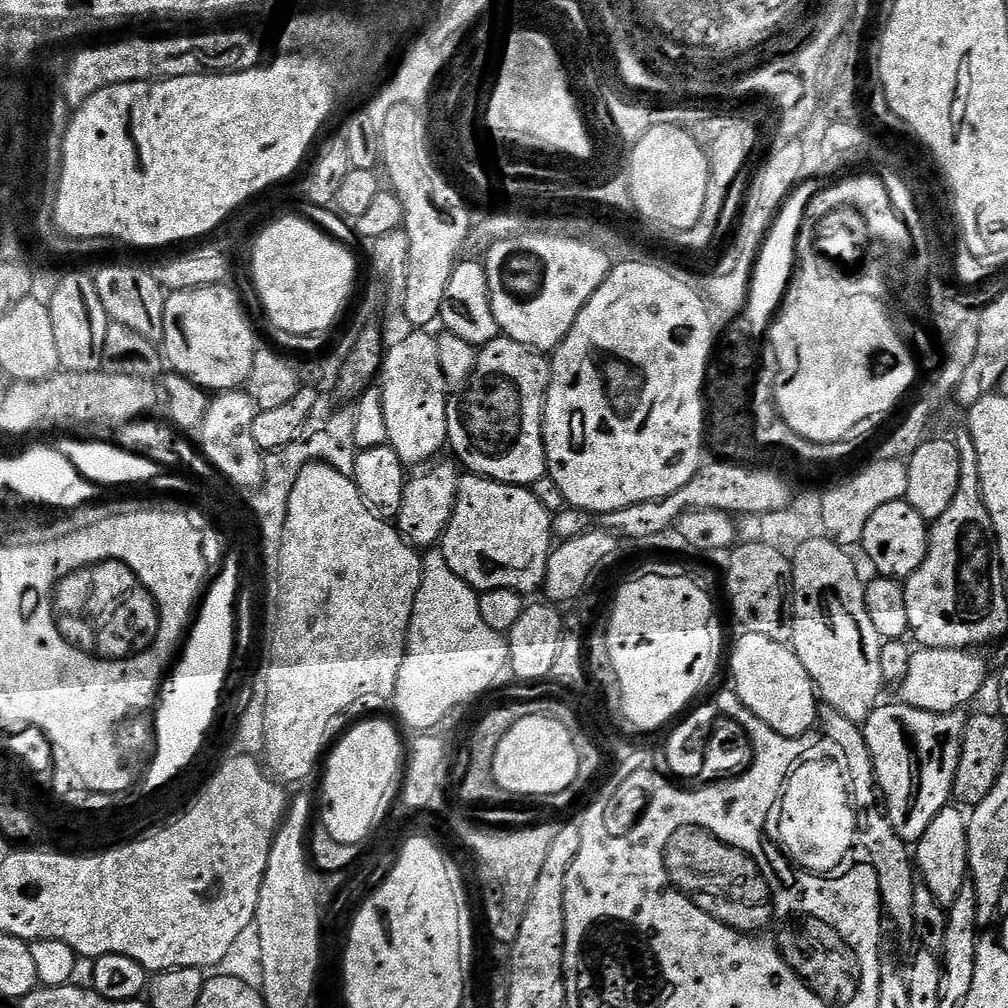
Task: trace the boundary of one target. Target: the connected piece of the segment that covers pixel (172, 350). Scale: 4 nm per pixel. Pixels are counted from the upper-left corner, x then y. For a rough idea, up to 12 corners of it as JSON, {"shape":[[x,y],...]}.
{"shape":[[228,286],[167,293],[162,355],[212,394],[257,347]]}

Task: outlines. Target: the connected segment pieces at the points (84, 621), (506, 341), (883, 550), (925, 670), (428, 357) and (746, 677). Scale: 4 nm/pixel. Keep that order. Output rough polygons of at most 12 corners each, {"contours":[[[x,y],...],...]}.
{"contours":[[[105,557],[52,581],[61,629],[126,654],[156,640],[156,610]],[[506,335],[477,351],[467,471],[545,479],[549,361]],[[907,500],[870,514],[862,549],[903,582],[928,553],[929,521]],[[920,648],[898,684],[899,703],[963,709],[983,690],[979,651]],[[409,331],[378,373],[388,444],[405,465],[448,440],[436,336]],[[741,631],[736,696],[783,736],[807,736],[818,693],[788,644]]]}

